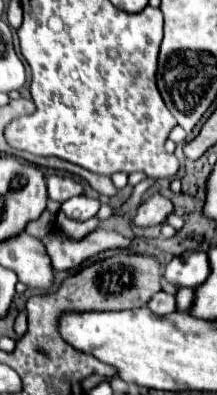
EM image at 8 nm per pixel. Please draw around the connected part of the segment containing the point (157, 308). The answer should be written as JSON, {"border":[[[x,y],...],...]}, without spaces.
{"border":[[[167,292],[155,294],[155,298],[151,298],[151,302],[149,302],[149,308],[155,314],[171,314],[171,312],[175,312],[177,310],[175,294],[167,294]]]}

